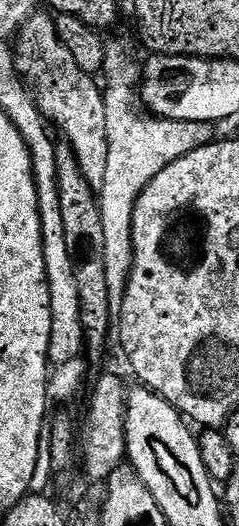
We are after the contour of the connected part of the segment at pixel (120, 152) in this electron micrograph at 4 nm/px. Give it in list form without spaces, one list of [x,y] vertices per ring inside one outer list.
[[[108,39],[105,42],[102,67],[103,104],[106,105],[107,161],[103,185],[98,189],[102,229],[105,230],[106,285],[110,304],[110,317],[118,321],[122,315],[125,289],[133,265],[132,213],[136,198],[142,190],[135,175],[144,175],[148,182],[158,175],[166,165],[180,160],[188,152],[204,147],[216,138],[217,126],[210,122],[174,121],[141,117],[139,85],[142,69],[132,57],[126,42]]]

